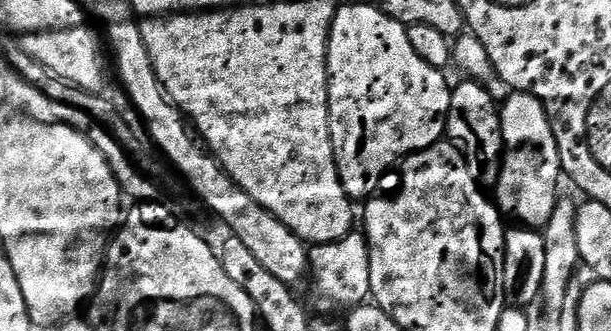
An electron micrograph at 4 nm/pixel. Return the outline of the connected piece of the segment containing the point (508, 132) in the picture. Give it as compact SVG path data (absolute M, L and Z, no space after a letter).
M513 92L500 105L500 108L501 125L499 125L499 131L503 145L503 155L501 158L501 173L495 185L495 191L497 191L495 203L506 217L514 216L517 219L514 221L534 230L544 229L545 225L549 223L559 199L557 183L563 180L561 151L557 145L557 135L553 132L553 122L549 119L549 113L545 111L544 103L529 92Z

